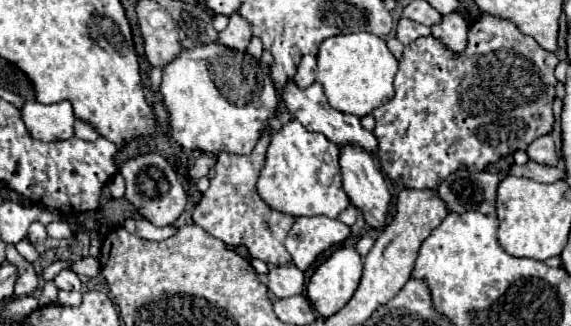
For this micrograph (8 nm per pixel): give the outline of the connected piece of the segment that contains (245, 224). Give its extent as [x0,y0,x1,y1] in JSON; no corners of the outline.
[193,108,295,266]

